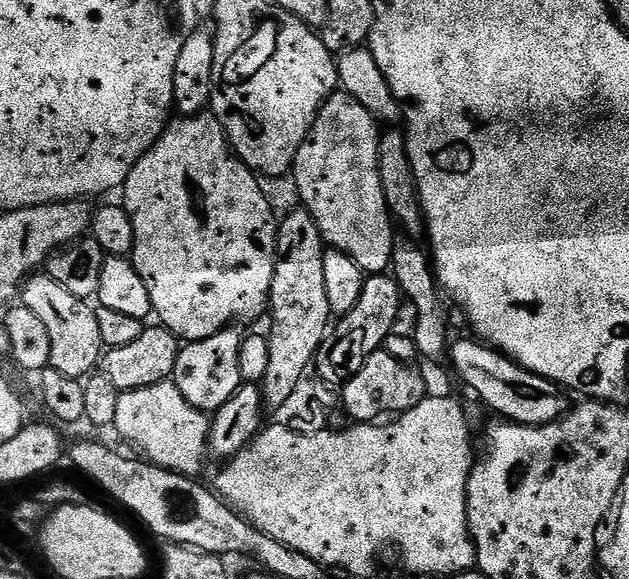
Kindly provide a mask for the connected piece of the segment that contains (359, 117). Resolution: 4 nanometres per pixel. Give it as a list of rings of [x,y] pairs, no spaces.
[[[336,90],[317,115],[309,141],[301,146],[293,169],[304,209],[321,229],[326,243],[355,260],[366,275],[384,274],[390,269],[395,233],[379,182],[380,135],[376,119],[367,108],[349,93]]]

